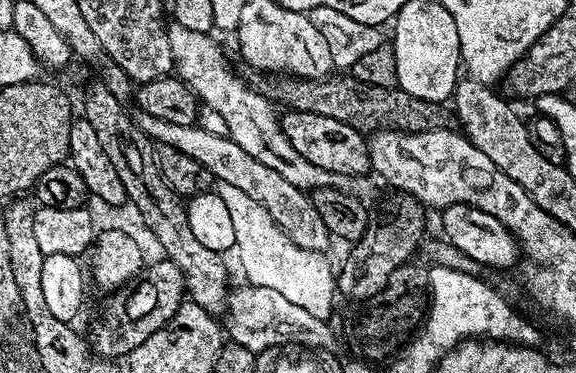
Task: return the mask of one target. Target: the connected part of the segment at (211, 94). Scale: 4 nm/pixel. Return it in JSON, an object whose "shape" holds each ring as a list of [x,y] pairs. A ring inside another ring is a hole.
{"shape":[[[172,22],[168,24],[168,37],[175,75],[188,85],[203,107],[218,110],[218,114],[222,114],[228,135],[234,142],[238,142],[238,146],[242,146],[242,150],[246,150],[246,154],[250,154],[250,158],[258,158],[262,166],[270,166],[270,170],[282,174],[282,178],[286,178],[290,186],[305,190],[335,188],[357,198],[365,195],[363,179],[322,170],[314,166],[314,162],[306,162],[306,158],[302,158],[302,154],[298,154],[298,150],[290,146],[280,129],[278,112],[272,101],[267,100],[255,87],[248,88],[247,82],[236,76],[235,70],[228,65],[223,50],[211,40],[213,37],[209,33],[186,30],[186,26]]]}

